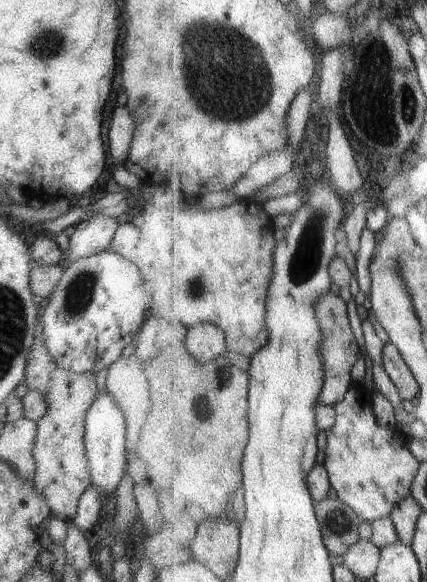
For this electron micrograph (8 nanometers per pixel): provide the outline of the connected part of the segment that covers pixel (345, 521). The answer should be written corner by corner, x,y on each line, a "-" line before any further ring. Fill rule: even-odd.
338,498
316,502
315,511
320,521
326,549
331,555
343,557
352,545
360,541
360,517

